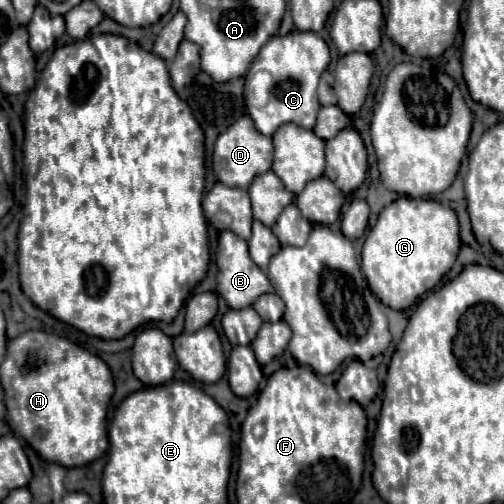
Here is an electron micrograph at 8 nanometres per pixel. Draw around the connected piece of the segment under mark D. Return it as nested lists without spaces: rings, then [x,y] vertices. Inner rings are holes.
[[[249,115],[237,119],[225,133],[219,135],[215,143],[213,171],[223,185],[247,189],[259,173],[267,173],[271,169],[271,163],[273,163],[273,141],[271,137],[263,137],[263,133],[255,129],[255,123],[251,121]]]

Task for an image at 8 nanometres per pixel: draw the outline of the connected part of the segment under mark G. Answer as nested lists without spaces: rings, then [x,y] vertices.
[[[399,197],[397,201],[389,203],[375,223],[375,227],[369,231],[367,241],[363,245],[361,253],[361,271],[367,277],[367,283],[371,291],[381,299],[383,305],[405,311],[409,309],[423,293],[433,289],[445,273],[453,267],[457,253],[459,253],[461,241],[459,241],[459,221],[451,207],[433,201],[433,199],[413,199],[413,197]]]

